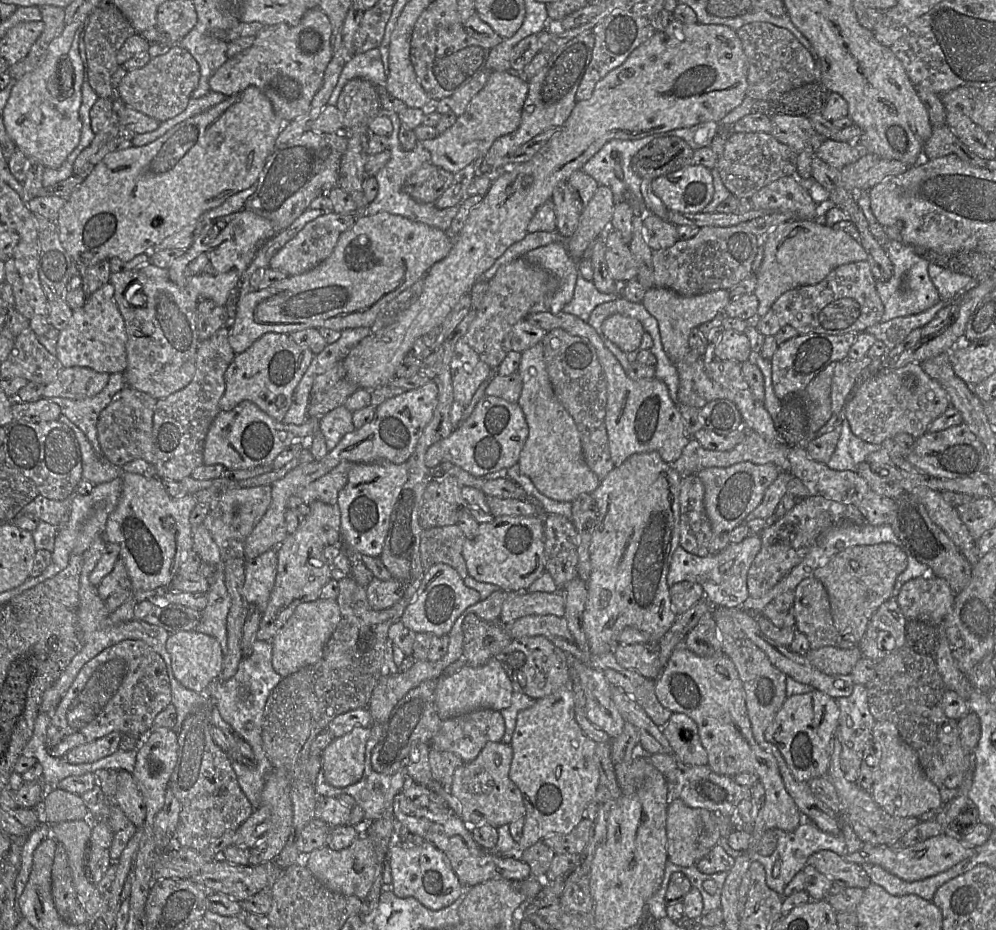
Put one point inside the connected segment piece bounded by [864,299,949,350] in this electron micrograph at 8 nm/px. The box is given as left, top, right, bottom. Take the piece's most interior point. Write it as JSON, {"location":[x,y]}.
{"location":[893,332]}

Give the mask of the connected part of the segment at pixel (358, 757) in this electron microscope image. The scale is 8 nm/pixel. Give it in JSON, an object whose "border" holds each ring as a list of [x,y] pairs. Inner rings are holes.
{"border":[[[355,727],[335,738],[321,753],[321,772],[333,787],[343,788],[357,783],[364,772],[365,746],[370,727]]]}

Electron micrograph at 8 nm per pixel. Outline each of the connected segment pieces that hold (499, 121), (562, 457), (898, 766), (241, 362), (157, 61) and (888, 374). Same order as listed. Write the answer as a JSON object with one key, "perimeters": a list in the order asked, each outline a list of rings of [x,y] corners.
{"perimeters":[[[[507,71],[491,72],[484,87],[450,128],[434,139],[420,141],[431,154],[430,163],[453,174],[471,163],[478,163],[495,140],[518,128],[527,94],[528,80],[523,75],[512,75]]],[[[542,342],[521,353],[518,373],[522,390],[517,403],[528,425],[528,436],[518,460],[520,471],[531,479],[541,494],[556,501],[573,502],[581,494],[591,494],[601,481],[587,466],[576,424],[554,393]]],[[[877,721],[873,728],[872,741],[876,750],[876,767],[870,794],[880,808],[891,816],[920,818],[942,807],[939,788],[925,775],[917,752],[901,738],[894,723]]],[[[268,332],[248,349],[236,354],[224,374],[225,391],[219,401],[221,411],[230,411],[240,402],[249,400],[278,422],[292,403],[292,395],[314,354],[306,345],[295,343],[289,334]]],[[[174,45],[166,54],[151,58],[145,66],[128,71],[116,88],[116,95],[121,104],[161,123],[186,109],[199,78],[199,65],[193,56],[187,50]]],[[[909,363],[901,368],[880,371],[860,384],[846,403],[845,420],[856,437],[881,445],[899,433],[919,438],[949,407],[946,390],[922,369],[921,364]]]]}

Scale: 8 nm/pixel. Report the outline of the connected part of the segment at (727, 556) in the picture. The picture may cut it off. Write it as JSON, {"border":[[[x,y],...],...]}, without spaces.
{"border":[[[759,534],[749,535],[740,543],[729,543],[722,551],[705,557],[691,554],[678,546],[670,561],[667,585],[670,588],[682,581],[698,583],[703,588],[705,599],[712,607],[740,608],[749,598],[747,574],[760,549]]]}

